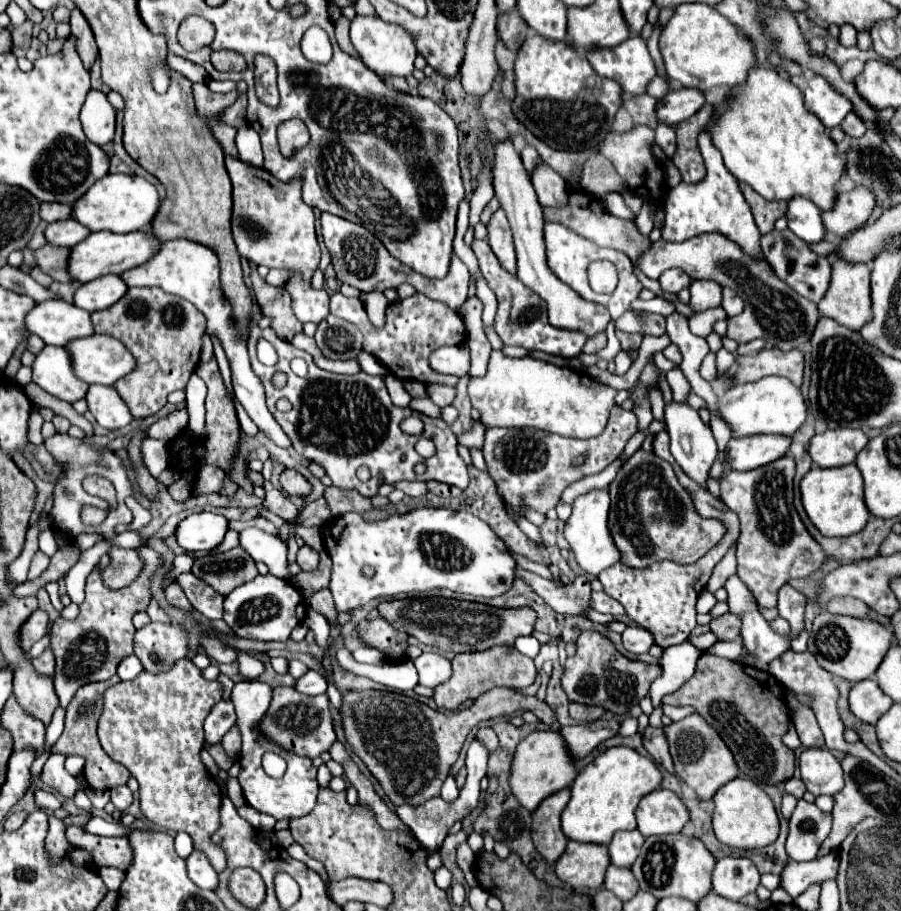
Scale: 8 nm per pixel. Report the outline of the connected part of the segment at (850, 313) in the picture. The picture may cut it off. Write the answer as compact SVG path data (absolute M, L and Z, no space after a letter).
M836 259L832 263L832 279L824 299L818 303L820 313L832 317L840 325L858 331L860 325L868 323L872 317L870 311L870 265L868 263L848 263L844 259Z

